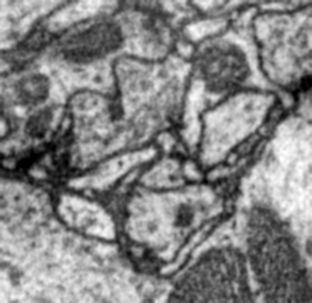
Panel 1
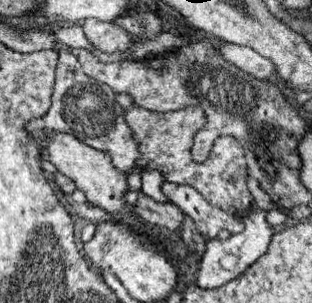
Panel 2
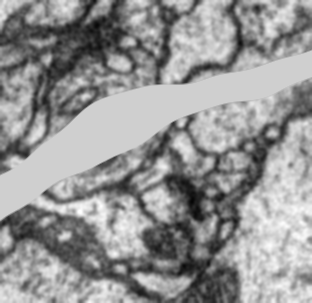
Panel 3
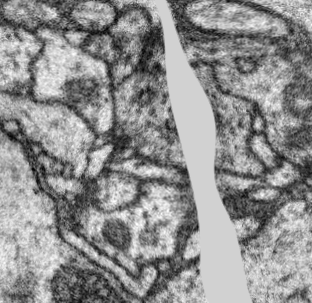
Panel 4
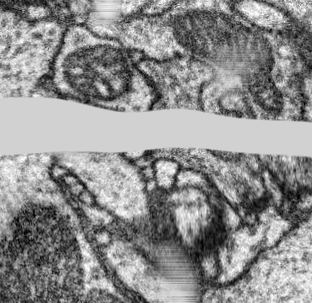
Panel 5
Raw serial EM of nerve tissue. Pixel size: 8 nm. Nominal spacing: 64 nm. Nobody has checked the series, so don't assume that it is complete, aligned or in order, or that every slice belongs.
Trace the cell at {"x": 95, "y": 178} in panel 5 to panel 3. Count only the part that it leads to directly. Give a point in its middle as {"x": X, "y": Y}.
{"x": 218, "y": 124}

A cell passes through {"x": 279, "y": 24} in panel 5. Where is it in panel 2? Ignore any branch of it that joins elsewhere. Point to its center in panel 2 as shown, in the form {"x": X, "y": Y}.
{"x": 246, "y": 60}

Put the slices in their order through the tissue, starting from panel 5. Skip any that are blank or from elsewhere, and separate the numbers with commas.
5, 2, 1, 4, 3

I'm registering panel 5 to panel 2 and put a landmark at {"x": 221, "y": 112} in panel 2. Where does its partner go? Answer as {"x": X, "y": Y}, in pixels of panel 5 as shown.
{"x": 222, "y": 62}

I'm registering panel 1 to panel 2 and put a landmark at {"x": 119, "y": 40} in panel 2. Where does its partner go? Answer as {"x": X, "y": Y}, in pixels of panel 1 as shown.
{"x": 190, "y": 0}

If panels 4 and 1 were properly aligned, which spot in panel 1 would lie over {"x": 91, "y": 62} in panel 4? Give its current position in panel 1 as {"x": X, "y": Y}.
{"x": 218, "y": 41}

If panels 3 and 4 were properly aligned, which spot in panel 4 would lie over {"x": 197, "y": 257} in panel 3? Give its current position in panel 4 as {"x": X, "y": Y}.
{"x": 91, "y": 248}

